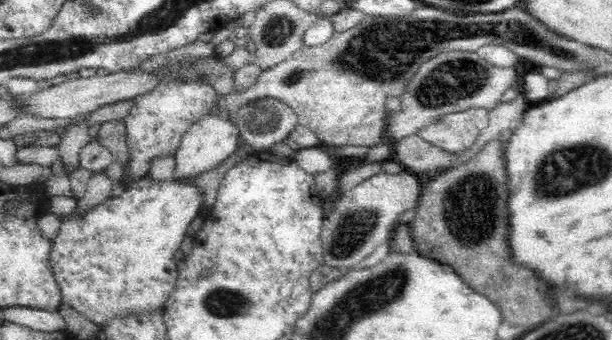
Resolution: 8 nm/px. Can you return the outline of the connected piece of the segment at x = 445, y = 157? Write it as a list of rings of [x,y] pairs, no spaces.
[[[413,133],[395,143],[391,159],[404,166],[408,172],[422,174],[450,169],[461,163],[463,156],[432,145]]]

